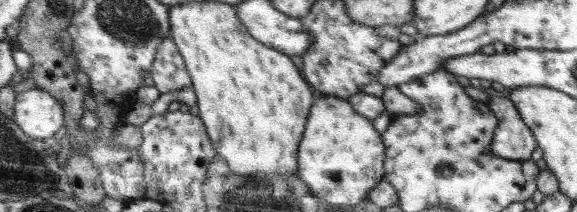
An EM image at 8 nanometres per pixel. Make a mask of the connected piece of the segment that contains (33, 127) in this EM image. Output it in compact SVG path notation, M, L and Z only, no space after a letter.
M38 87L19 94L16 122L32 137L50 139L64 133L67 112L63 102Z

